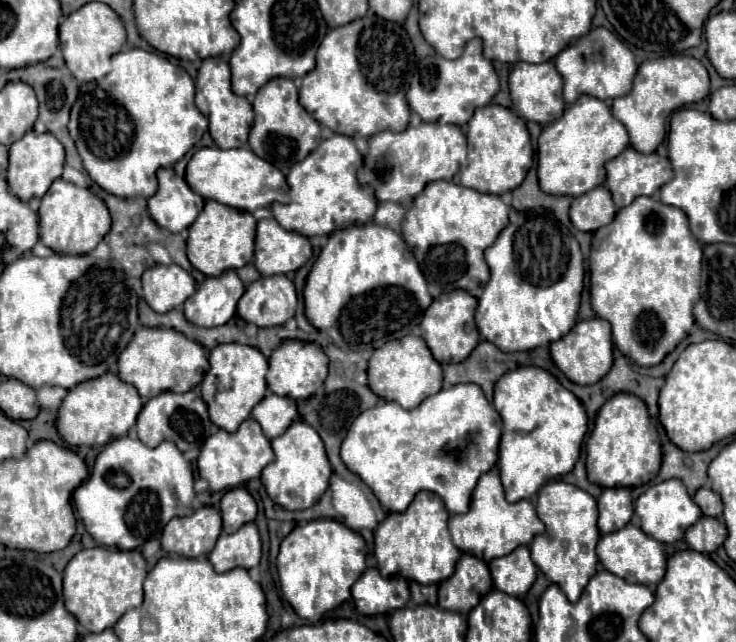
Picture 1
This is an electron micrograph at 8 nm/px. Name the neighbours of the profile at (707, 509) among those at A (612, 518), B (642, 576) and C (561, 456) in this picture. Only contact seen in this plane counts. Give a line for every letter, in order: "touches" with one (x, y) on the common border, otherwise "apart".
A: apart
B: apart
C: apart

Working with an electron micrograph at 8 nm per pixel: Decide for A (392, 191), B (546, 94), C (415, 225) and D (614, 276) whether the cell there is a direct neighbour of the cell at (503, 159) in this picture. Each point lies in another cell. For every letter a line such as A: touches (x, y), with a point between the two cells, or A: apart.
A: touches (462, 163)
B: touches (518, 115)
C: touches (477, 189)
D: apart

